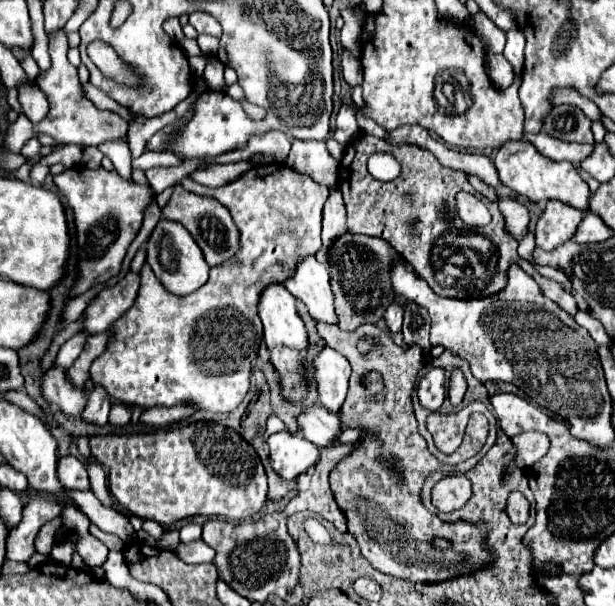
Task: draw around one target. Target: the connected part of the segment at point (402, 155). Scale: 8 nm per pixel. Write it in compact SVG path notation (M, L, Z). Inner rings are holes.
M360 134L358 138L354 138L354 142L350 142L338 166L338 188L342 186L342 196L348 210L348 232L384 238L422 278L434 276L436 268L442 270L438 272L438 278L446 274L446 282L456 282L456 286L464 286L468 282L466 276L472 278L472 282L478 282L478 278L482 278L482 284L486 284L486 288L478 288L478 298L496 294L498 290L502 290L500 286L504 284L500 282L506 280L506 272L512 262L520 264L526 272L536 272L536 268L528 260L522 260L518 256L518 242L506 232L504 218L496 202L490 202L478 194L492 212L492 222L486 228L468 228L454 214L454 198L458 192L468 191L477 195L465 176L468 175L464 172L440 166L430 150L424 150L420 146L392 146L382 138ZM374 152L394 154L402 164L402 174L392 182L380 182L372 178L366 170L366 160ZM420 254L432 254L432 258L420 258Z

